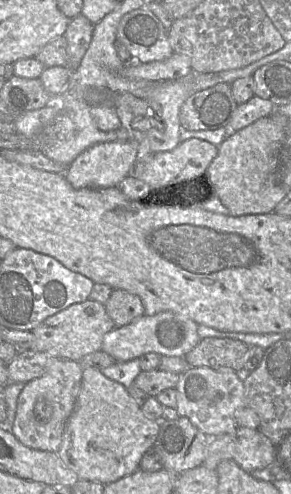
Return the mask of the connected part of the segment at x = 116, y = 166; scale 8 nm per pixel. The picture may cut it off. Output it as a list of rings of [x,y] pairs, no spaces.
[[[140,139],[128,141],[113,141],[95,144],[80,153],[66,168],[65,177],[75,189],[117,187],[132,170],[137,161],[137,151]]]

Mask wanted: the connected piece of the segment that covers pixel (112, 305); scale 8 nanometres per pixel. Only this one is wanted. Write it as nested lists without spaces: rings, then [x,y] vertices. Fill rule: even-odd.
[[[113,289],[104,305],[115,327],[130,324],[145,314],[140,297],[123,289]]]

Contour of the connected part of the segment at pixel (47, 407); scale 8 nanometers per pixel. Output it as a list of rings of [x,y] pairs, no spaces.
[[[55,360],[47,372],[25,384],[16,407],[12,434],[32,449],[57,452],[63,439],[66,423],[71,416],[82,383],[83,367],[80,362]]]

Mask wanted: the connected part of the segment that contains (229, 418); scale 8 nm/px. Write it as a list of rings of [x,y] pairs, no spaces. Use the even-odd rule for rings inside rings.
[[[188,367],[180,374],[175,386],[177,391],[176,411],[187,417],[206,436],[216,436],[234,431],[238,425],[235,412],[245,406],[244,382],[232,369]]]

